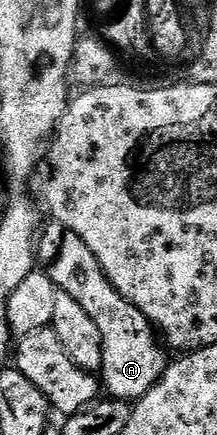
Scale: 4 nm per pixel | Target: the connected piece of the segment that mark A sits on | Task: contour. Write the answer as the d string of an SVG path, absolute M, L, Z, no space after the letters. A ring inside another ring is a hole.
M47 223L36 240L36 260L41 271L52 278L60 292L76 298L76 303L96 322L102 339L100 380L115 400L137 402L166 372L167 349L160 343L159 333L150 319L130 300L125 300L104 274L96 254L84 246L83 240L68 226Z

